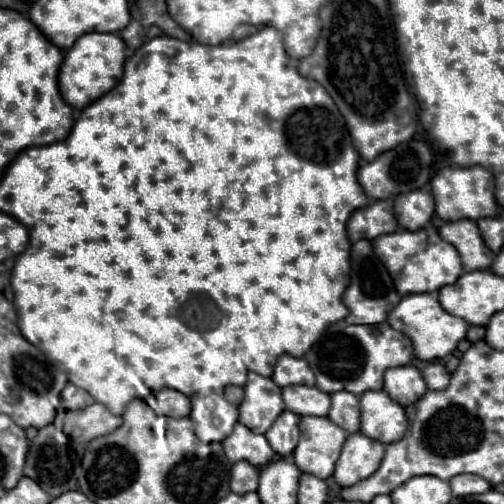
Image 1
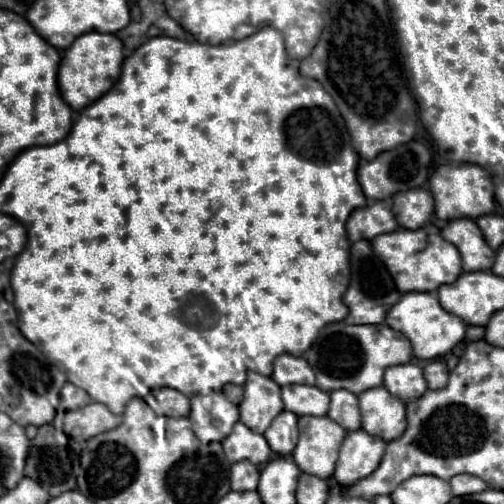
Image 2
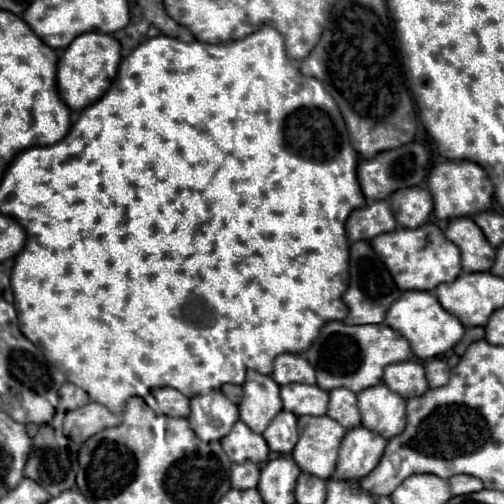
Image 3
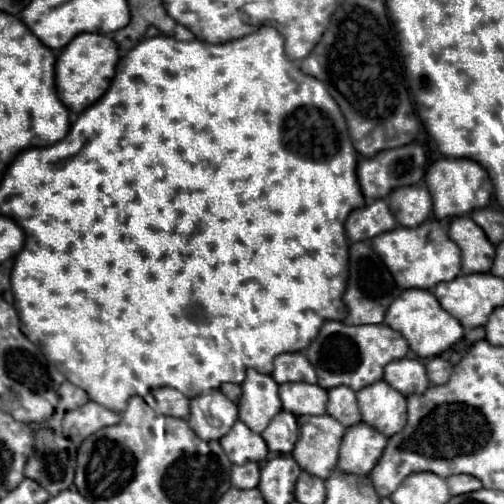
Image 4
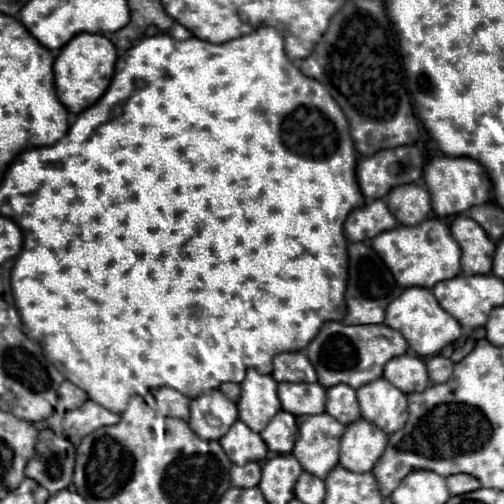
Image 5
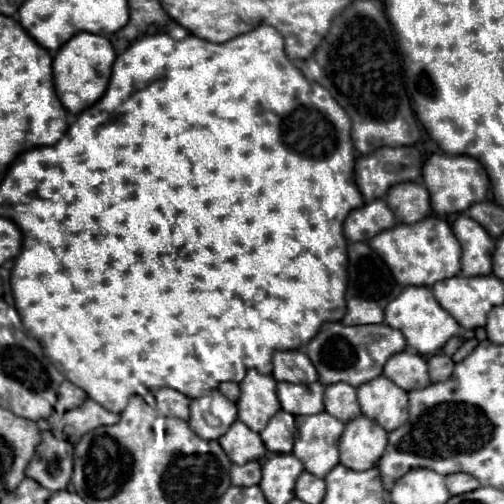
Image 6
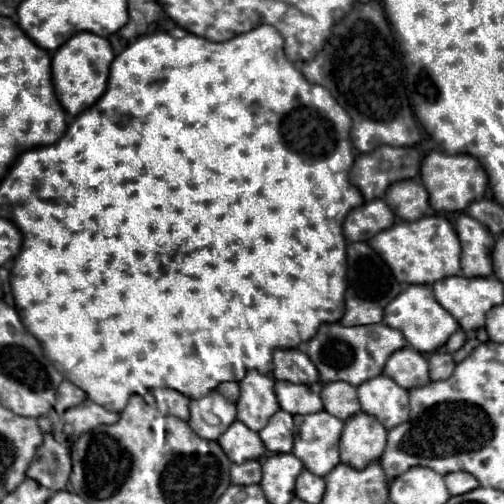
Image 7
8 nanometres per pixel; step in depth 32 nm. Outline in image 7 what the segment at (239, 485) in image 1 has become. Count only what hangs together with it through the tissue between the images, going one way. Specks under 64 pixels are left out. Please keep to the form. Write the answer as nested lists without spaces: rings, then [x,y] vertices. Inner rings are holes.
[[[246,460],[244,464],[232,464],[230,478],[232,478],[232,484],[258,484],[262,478],[260,462]]]

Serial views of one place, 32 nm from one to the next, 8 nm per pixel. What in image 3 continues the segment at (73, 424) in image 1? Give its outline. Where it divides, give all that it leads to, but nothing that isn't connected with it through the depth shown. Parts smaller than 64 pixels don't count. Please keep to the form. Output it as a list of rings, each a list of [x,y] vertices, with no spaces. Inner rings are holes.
[[[90,402],[78,410],[66,412],[64,434],[76,444],[82,444],[84,440],[88,440],[88,436],[94,436],[104,428],[112,428],[120,424],[120,420],[122,420],[122,414],[114,414],[106,406]]]

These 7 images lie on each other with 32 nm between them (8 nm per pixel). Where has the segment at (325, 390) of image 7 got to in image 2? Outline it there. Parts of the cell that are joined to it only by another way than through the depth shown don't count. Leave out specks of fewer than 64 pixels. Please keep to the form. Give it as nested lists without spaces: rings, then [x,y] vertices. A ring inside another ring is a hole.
[[[340,388],[330,392],[330,410],[328,416],[336,420],[348,432],[360,428],[360,408],[356,394]]]

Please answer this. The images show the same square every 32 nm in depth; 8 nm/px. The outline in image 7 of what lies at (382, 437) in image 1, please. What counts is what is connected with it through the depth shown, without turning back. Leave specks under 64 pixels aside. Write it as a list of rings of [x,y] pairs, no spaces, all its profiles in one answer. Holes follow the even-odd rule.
[[[380,374],[376,380],[366,380],[358,386],[362,410],[376,416],[386,430],[408,420],[408,390],[400,388],[394,380]]]

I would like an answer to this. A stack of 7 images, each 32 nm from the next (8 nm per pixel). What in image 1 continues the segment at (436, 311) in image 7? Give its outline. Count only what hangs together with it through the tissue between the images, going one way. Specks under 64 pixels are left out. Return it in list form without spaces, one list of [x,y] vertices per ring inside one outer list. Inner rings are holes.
[[[408,294],[404,296],[388,314],[386,322],[396,328],[398,332],[404,332],[414,346],[414,356],[420,360],[440,360],[454,352],[458,342],[466,336],[468,324],[460,320],[458,316],[452,316],[444,312],[440,302],[436,300],[436,294]]]

